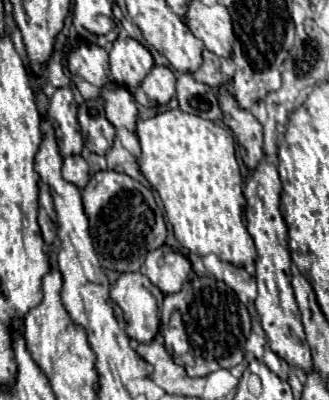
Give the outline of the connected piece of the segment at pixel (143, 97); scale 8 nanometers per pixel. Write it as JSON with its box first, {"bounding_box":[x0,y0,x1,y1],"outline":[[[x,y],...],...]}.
{"bounding_box":[134,66,176,106],"outline":[[[154,66],[142,84],[136,88],[134,98],[142,106],[168,104],[176,94],[176,76],[166,66]]]}

